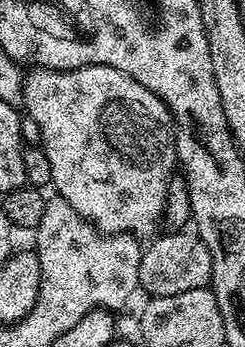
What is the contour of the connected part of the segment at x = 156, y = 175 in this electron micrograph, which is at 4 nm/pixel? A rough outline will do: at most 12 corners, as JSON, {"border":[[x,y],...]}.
{"border":[[116,67],[25,74],[50,185],[101,233],[159,232],[170,109]]}

